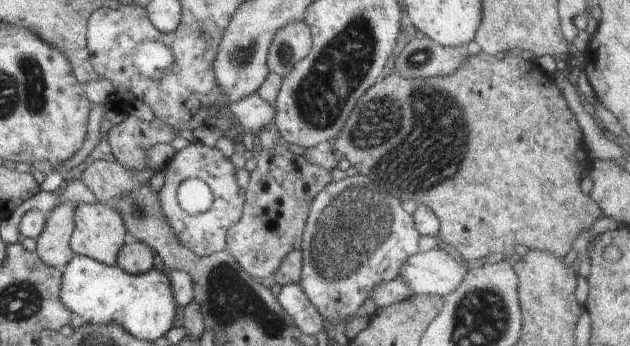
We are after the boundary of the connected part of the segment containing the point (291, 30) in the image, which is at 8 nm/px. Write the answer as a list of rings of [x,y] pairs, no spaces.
[[[304,20],[286,24],[274,34],[267,57],[269,71],[283,78],[310,53],[312,42],[310,28]]]

